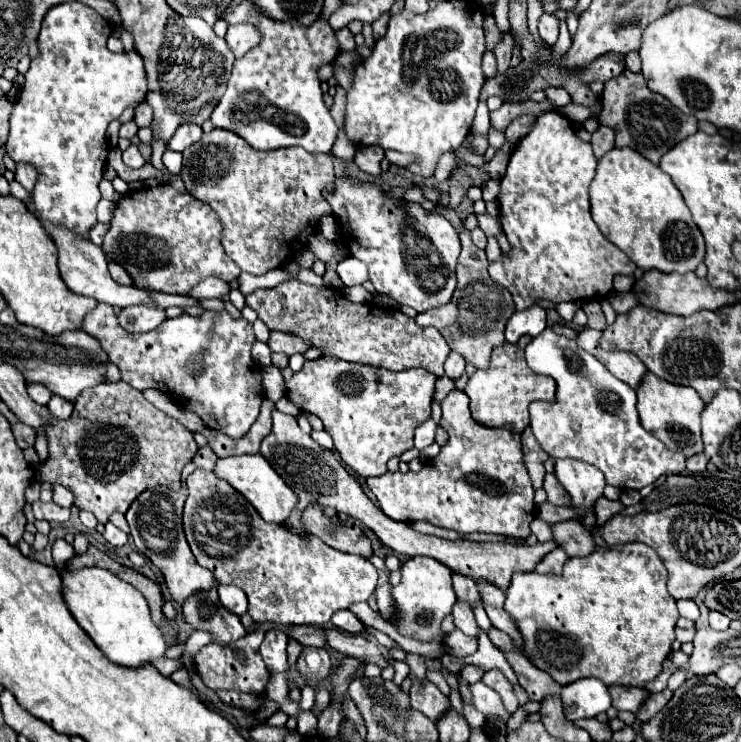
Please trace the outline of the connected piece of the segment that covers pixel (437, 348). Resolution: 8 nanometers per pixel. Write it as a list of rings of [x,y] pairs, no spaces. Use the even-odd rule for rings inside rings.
[[[284,281],[282,285],[274,289],[258,289],[250,295],[246,295],[246,305],[250,305],[258,317],[268,325],[270,331],[286,331],[286,333],[296,333],[302,339],[310,339],[314,347],[320,347],[326,355],[340,357],[344,361],[354,361],[354,363],[366,363],[372,367],[384,367],[390,371],[404,371],[412,367],[424,367],[432,375],[442,377],[444,375],[444,361],[450,353],[448,343],[436,331],[434,327],[418,327],[412,317],[406,317],[402,311],[392,311],[384,307],[376,307],[370,303],[352,303],[346,301],[340,291],[328,289],[328,287],[312,287],[302,281]]]

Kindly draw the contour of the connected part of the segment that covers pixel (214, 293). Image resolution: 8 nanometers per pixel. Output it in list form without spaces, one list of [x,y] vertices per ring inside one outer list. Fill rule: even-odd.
[[[208,277],[208,279],[200,281],[198,285],[194,285],[186,295],[194,297],[194,299],[204,299],[204,297],[222,297],[228,293],[230,293],[230,287],[222,279]]]

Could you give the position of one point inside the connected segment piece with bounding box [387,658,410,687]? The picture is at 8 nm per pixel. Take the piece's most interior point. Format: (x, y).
(401, 669)

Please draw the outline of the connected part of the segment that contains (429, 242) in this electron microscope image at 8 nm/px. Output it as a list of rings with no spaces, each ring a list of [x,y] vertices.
[[[348,177],[336,179],[336,191],[334,195],[326,195],[328,203],[332,205],[334,217],[342,231],[342,241],[352,249],[356,245],[358,251],[350,251],[356,259],[364,261],[370,271],[370,281],[374,289],[382,295],[392,297],[394,301],[402,305],[410,305],[418,313],[446,305],[452,297],[452,291],[456,289],[456,259],[460,255],[460,239],[456,229],[450,225],[450,221],[436,213],[426,213],[416,203],[404,203],[402,199],[390,199],[384,191],[380,191],[372,183],[362,185],[350,185]]]

